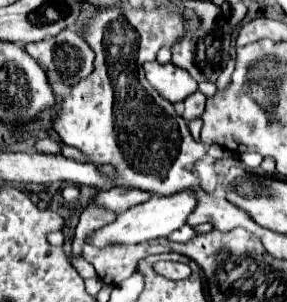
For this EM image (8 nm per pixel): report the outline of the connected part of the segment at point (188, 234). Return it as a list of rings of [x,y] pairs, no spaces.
[[[184,225],[184,227],[180,227],[180,231],[172,231],[172,235],[168,239],[176,241],[176,243],[188,243],[194,235],[196,235],[194,229],[190,225]]]

